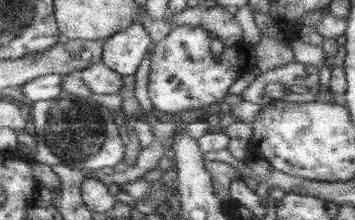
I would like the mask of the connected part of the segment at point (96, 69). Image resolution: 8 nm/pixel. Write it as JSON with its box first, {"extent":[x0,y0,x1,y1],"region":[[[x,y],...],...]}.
{"extent":[78,61,124,94],"region":[[[103,61],[83,68],[78,74],[94,94],[118,94],[124,87],[123,75],[110,69]]]}

